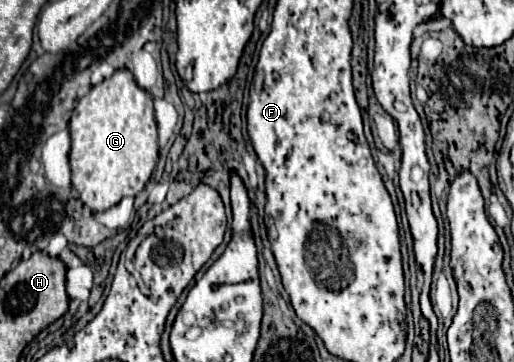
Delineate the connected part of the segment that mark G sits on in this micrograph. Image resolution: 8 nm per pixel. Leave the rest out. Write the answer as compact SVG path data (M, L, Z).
M116 70L76 102L70 120L70 168L78 198L92 212L106 212L126 196L136 196L158 160L158 130L152 98L138 88L128 70Z

